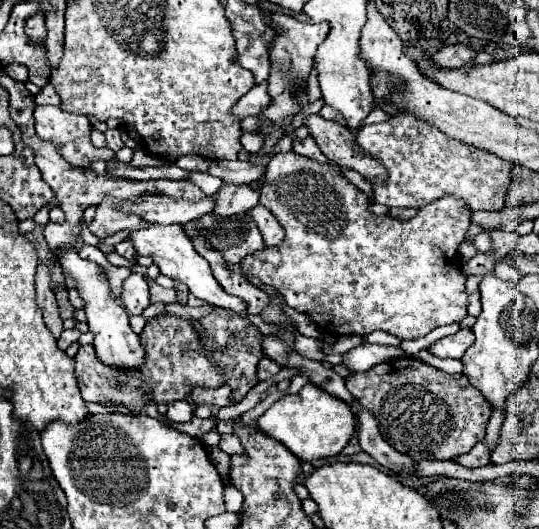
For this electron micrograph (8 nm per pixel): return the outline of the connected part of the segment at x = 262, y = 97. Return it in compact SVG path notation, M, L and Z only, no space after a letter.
M260 82L254 84L250 88L250 92L246 92L236 104L234 104L234 116L238 118L246 118L246 116L256 116L260 114L264 108L268 108L272 104L272 96L268 92L268 82Z

